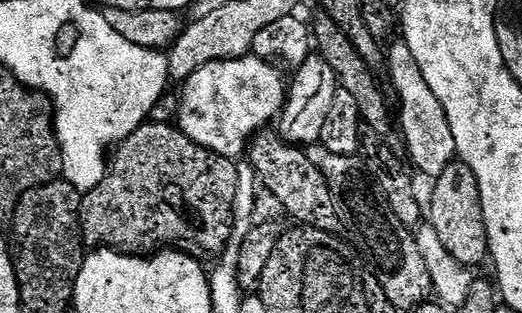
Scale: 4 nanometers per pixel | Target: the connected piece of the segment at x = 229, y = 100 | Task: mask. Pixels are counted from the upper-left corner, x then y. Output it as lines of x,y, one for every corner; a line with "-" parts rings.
251,53
243,59
223,59
202,65
181,86
184,88
180,91
180,132
222,159
239,160
239,155
249,150
252,139
284,109
286,79
280,76
279,70
279,66

